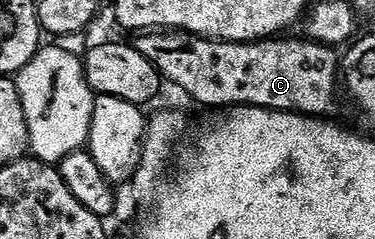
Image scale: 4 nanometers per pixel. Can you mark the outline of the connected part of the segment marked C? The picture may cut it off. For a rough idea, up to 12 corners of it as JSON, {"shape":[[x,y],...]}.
{"shape":[[149,30],[135,47],[205,108],[329,118],[339,56]]}

